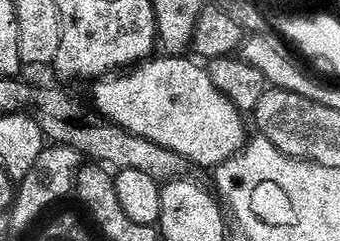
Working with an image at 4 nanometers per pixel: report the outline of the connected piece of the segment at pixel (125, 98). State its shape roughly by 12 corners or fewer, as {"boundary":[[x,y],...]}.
{"boundary":[[187,56],[96,81],[94,109],[197,166],[249,141]]}

